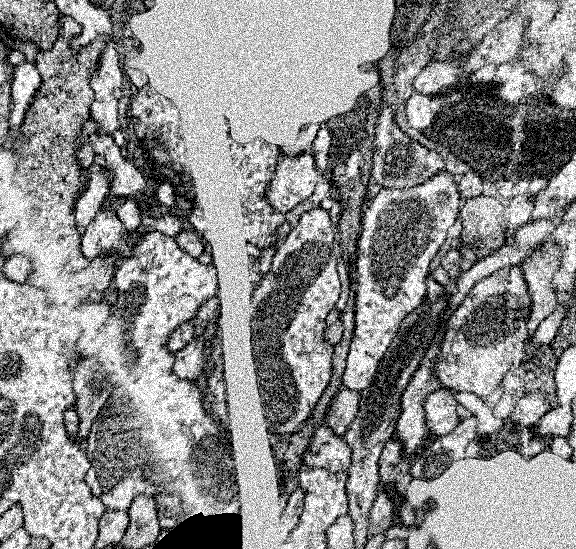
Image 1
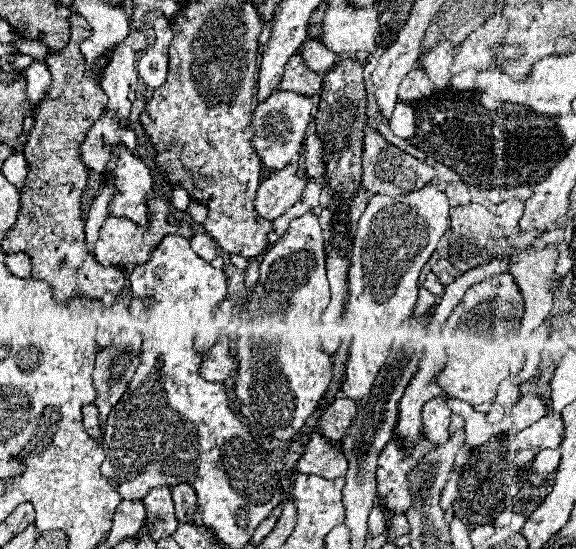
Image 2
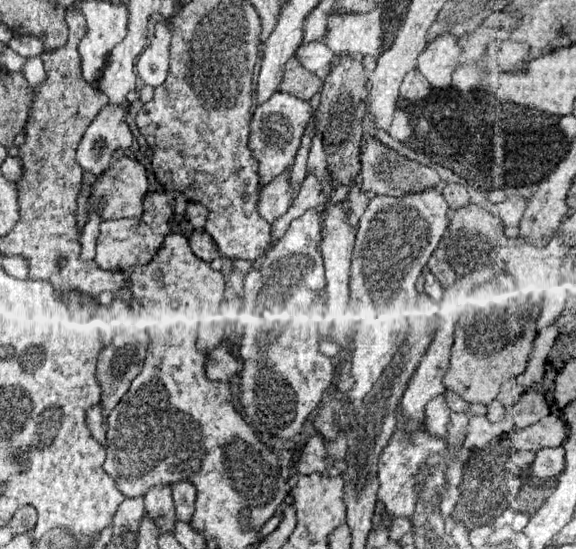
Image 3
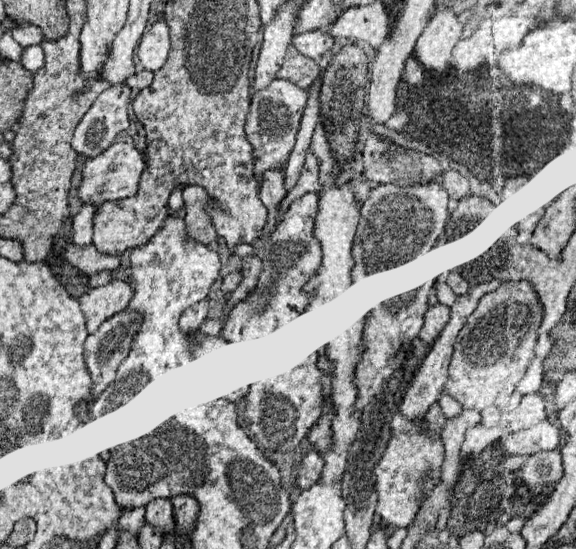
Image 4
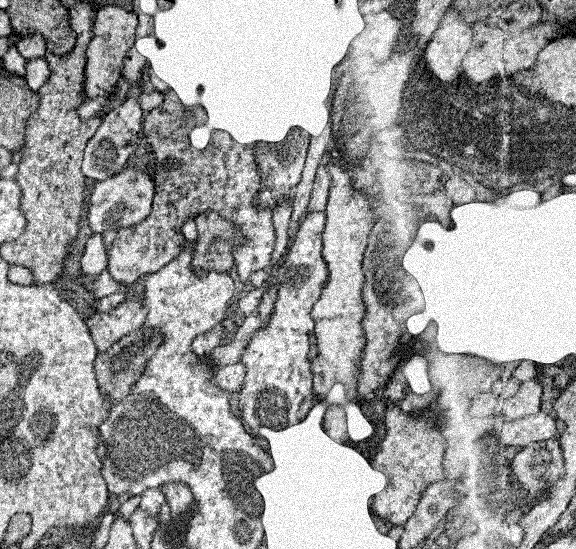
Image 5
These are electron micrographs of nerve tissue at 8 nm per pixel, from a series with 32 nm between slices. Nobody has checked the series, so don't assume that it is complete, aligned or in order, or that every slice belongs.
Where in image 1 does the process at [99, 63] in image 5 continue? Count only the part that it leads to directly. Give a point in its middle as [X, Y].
[97, 21]

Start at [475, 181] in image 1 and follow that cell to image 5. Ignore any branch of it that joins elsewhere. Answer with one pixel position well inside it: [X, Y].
[463, 194]

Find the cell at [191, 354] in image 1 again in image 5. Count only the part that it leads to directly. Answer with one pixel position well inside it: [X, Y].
[231, 378]

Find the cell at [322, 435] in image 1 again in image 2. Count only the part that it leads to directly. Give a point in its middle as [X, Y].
[319, 457]

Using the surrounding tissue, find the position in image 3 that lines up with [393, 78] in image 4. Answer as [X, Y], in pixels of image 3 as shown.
[394, 91]

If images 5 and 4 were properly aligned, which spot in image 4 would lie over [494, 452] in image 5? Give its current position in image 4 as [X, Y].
[500, 461]

